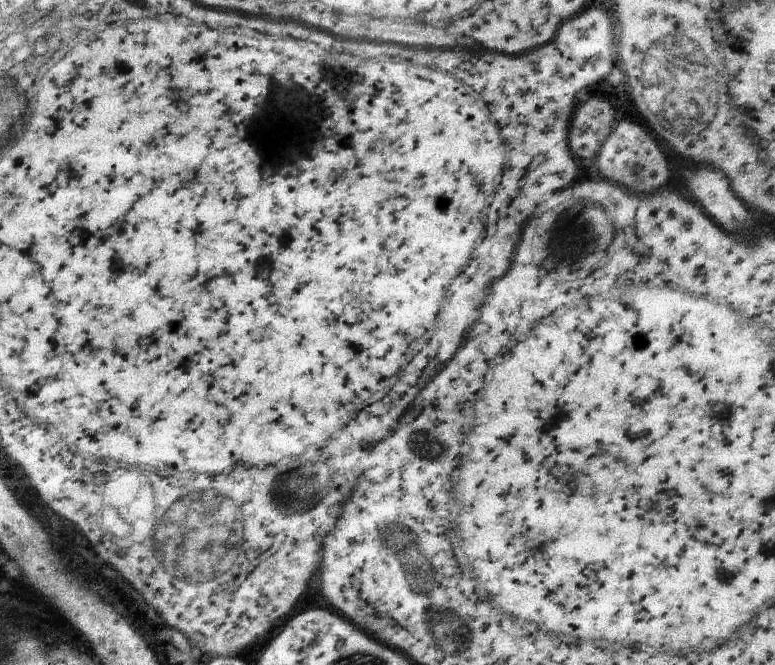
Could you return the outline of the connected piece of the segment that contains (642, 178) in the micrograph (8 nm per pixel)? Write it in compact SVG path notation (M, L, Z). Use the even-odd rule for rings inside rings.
M616 120L616 128L612 128L612 136L608 136L608 140L604 140L604 146L594 164L596 164L596 170L600 176L604 176L616 184L622 184L638 194L654 192L654 190L662 188L664 184L668 184L668 180L670 180L668 158L666 158L666 154L662 158L662 150L656 144L652 132L648 130L648 136L646 136L646 128L640 126L638 122L630 122L630 120Z

